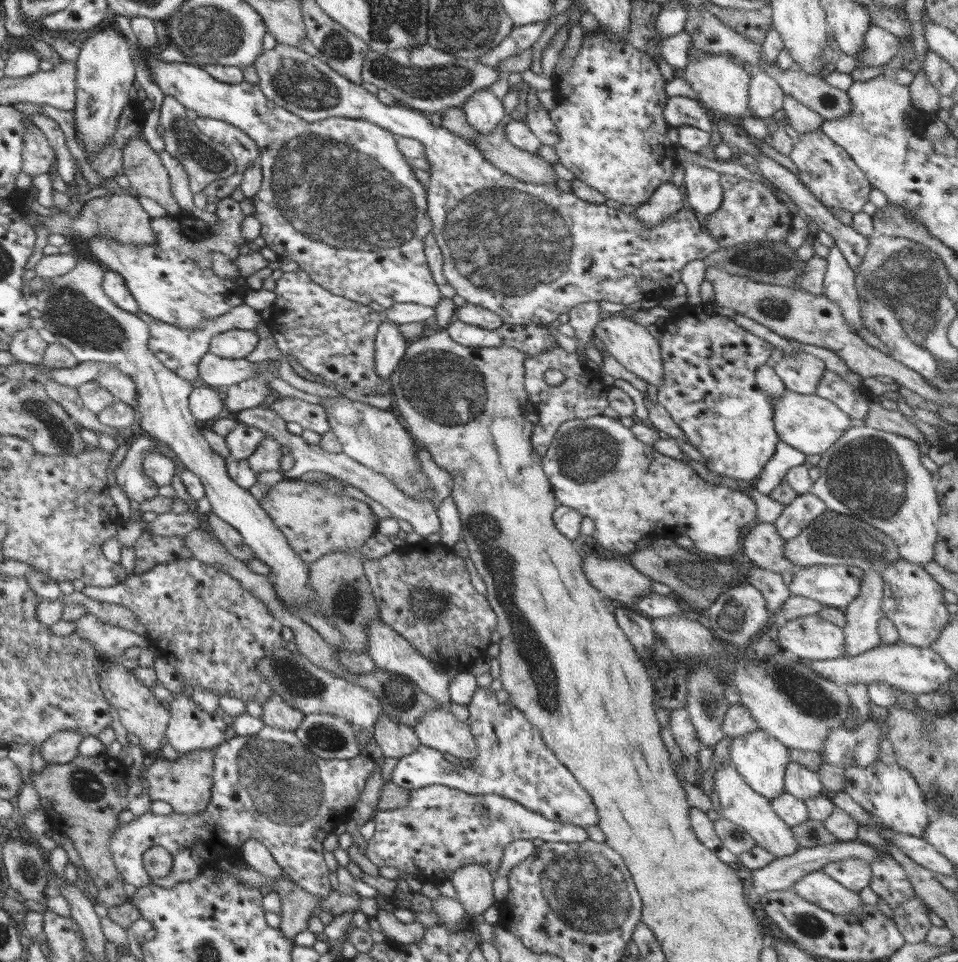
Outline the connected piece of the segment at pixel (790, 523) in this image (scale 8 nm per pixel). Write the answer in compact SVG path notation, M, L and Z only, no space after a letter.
M812 493L797 495L783 507L780 516L773 521L782 539L798 536L811 522L827 511L827 504Z

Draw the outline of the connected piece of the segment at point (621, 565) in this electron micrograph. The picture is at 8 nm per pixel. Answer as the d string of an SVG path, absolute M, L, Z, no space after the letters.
M594 553L586 554L581 562L581 568L585 572L590 584L600 592L606 593L606 600L618 600L633 608L635 602L646 593L651 593L652 580L634 568L625 557L611 556L608 559L600 559Z

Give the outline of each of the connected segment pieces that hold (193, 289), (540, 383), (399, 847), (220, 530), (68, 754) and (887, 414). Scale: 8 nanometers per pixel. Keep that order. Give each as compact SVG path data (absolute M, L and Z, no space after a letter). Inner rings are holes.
M228 197L220 199L216 206L218 220L212 226L195 218L190 222L182 213L151 218L150 227L157 240L153 245L122 244L106 235L92 237L83 244L105 271L114 271L126 281L126 287L140 310L152 319L190 333L204 325L201 318L216 319L242 305L249 290L241 276L222 280L212 270L212 251L221 252L236 263L239 246L248 243L242 237L245 214L241 211L241 202Z
M559 345L546 352L526 357L523 365L525 366L524 386L529 402L534 403L538 415L538 424L534 425L530 440L535 452L544 458L547 448L563 422L603 415L609 406L607 398L609 387L602 383L597 370L591 364L583 363L576 352L568 353ZM550 368L563 372L565 379L560 385L550 386L545 383L544 372Z
M429 785L412 790L408 794L410 794L408 806L393 810L377 810L374 814L372 820L376 823L376 831L367 840L365 855L378 869L382 866L392 866L406 876L416 872L423 882L436 887L438 883L452 879L457 868L471 864L485 866L495 877L504 849L515 840L540 838L544 842L579 843L589 838L585 829L580 826L546 820L544 816L514 802L514 799L510 800L504 796L496 796L496 794L472 796L456 788L441 785Z
M207 513L207 522L211 526L212 534L226 548L232 557L246 564L250 559L256 557L254 551L244 545L242 535L225 520L218 518L214 513Z
M62 730L55 732L40 745L42 758L48 765L70 763L79 756L80 742L84 740L79 732Z
M869 393L868 404L870 404L868 417L864 419L866 426L905 436L918 444L930 444L924 437L924 434L918 430L918 427L916 427L915 424L908 422L901 412L898 410L886 410L882 408L878 400L878 395Z

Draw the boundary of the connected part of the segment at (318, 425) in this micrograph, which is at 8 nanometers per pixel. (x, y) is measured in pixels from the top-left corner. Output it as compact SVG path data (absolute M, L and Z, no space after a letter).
M276 399L270 409L286 422L296 422L304 429L323 435L330 431L328 415L321 405L309 404L300 399Z

